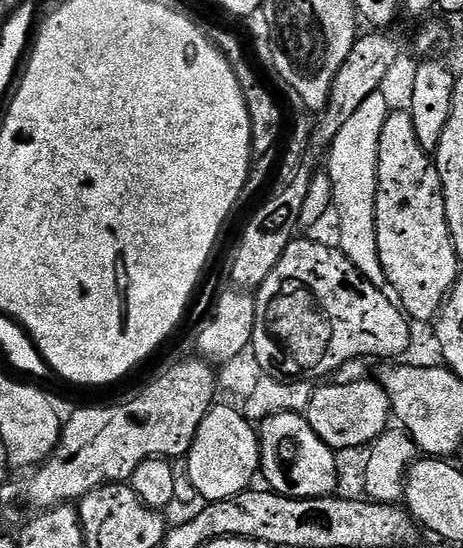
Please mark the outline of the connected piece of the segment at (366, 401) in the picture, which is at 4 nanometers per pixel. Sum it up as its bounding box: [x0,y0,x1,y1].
[306,381,393,451]

